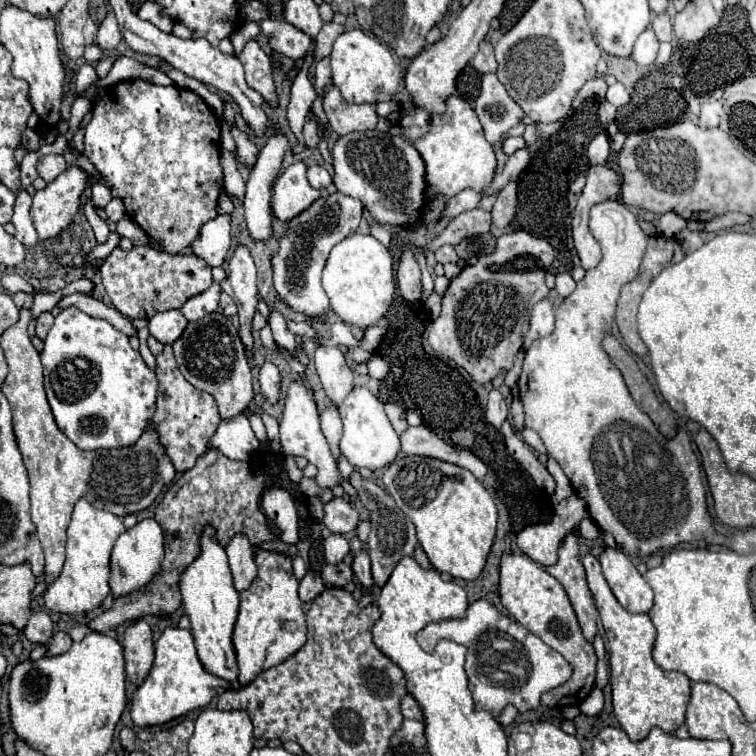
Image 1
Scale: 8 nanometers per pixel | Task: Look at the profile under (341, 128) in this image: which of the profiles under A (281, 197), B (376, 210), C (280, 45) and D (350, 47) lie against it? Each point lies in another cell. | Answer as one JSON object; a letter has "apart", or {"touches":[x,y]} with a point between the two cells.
{"A":"apart","B":{"touches":[358,130]},"C":"apart","D":{"touches":[348,101]}}

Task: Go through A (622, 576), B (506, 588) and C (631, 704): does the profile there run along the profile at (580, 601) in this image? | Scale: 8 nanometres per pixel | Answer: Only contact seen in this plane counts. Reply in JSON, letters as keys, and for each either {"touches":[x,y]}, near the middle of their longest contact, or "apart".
{"A":"apart","B":{"touches":[570,602]},"C":{"touches":[590,590]}}

